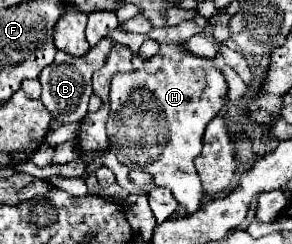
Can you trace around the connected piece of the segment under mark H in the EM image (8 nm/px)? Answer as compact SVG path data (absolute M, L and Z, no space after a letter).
M160 43L160 49L154 57L144 61L144 67L116 73L110 85L110 115L106 121L110 149L116 153L118 161L128 169L144 169L152 173L154 185L168 187L174 199L188 211L194 213L202 205L202 183L194 169L194 157L202 149L202 135L210 119L214 119L226 103L228 83L222 71L214 65L212 59L192 55L182 47L182 43Z

